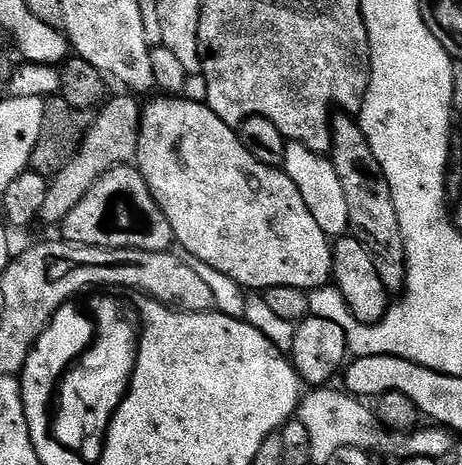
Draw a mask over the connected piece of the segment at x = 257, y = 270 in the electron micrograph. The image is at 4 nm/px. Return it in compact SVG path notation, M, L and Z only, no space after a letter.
M186 97L158 98L162 99L151 98L149 100L151 103L142 107L136 166L138 172L144 177L152 197L156 197L164 217L168 217L168 225L172 225L172 233L177 246L179 248L182 246L183 249L181 248L181 250L191 260L204 265L212 265L212 269L216 273L220 273L223 280L230 282L231 279L232 282L239 283L242 287L254 287L250 289L258 293L264 293L268 288L279 287L280 285L295 287L307 293L314 293L317 287L319 289L325 288L331 282L334 273L332 239L331 236L324 233L324 229L320 229L320 225L316 225L316 217L312 217L312 213L308 213L308 205L304 205L304 197L300 197L300 189L296 189L292 177L288 177L285 170L269 167L256 157L252 157L252 153L248 153L248 149L244 149L242 139L238 136L237 130L228 126L224 121L220 121L220 117L216 117L216 113L212 113L212 109L206 106L205 102L189 103Z

